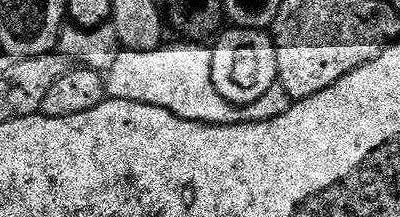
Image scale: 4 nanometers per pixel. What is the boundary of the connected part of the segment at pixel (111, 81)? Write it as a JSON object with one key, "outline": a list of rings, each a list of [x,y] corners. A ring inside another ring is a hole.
{"outline":[[[110,26],[98,29],[64,29],[59,32],[58,50],[68,60],[91,67],[94,71],[105,72],[108,98],[137,101],[139,104],[157,105],[169,109],[183,120],[213,125],[233,125],[234,123],[260,123],[281,117],[291,108],[292,99],[279,82],[275,82],[257,101],[247,107],[234,107],[213,85],[212,50],[201,43],[179,41],[177,45],[161,45],[151,51],[121,50],[119,38]],[[113,62],[108,71],[107,63]]]}

